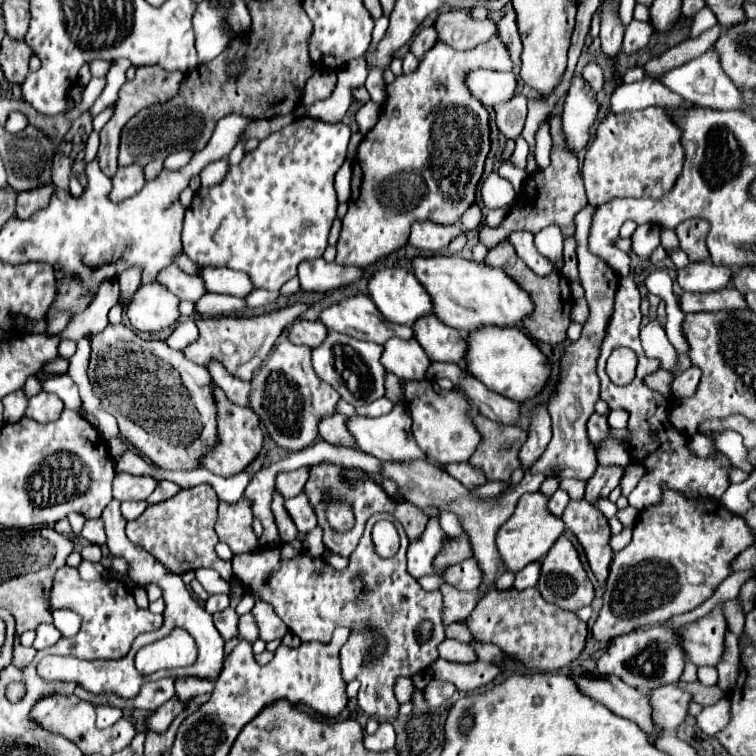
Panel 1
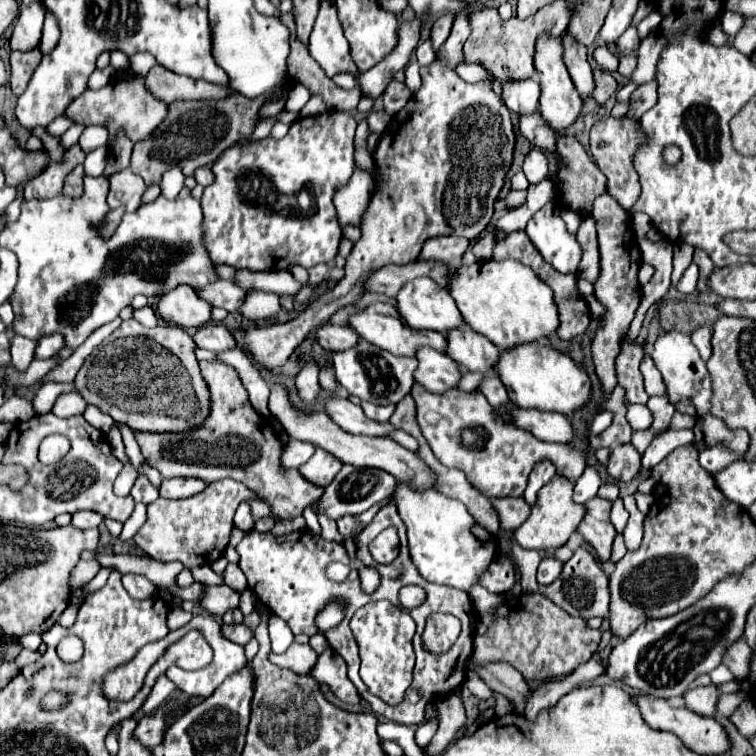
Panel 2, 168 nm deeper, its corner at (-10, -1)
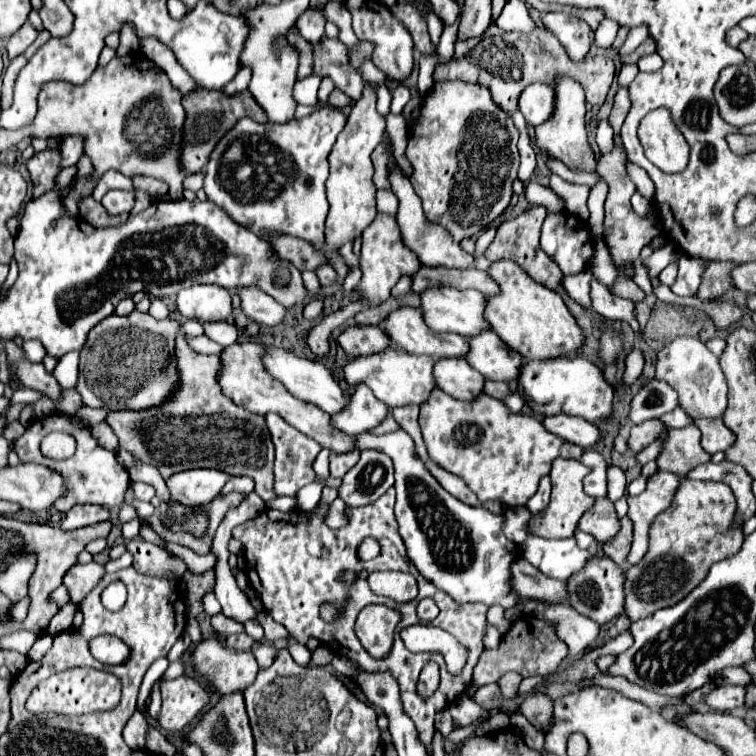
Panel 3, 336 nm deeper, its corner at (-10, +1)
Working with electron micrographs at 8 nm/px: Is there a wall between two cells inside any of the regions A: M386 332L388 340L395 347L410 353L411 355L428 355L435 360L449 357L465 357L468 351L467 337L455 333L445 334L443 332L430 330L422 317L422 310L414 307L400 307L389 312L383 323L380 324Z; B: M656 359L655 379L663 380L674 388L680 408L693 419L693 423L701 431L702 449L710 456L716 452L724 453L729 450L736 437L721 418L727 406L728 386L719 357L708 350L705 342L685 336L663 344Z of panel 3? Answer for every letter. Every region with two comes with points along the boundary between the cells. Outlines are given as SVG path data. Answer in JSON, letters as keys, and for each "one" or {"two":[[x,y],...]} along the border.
{"A":"one","B":{"two":[[720,418],[698,417],[693,420]]}}

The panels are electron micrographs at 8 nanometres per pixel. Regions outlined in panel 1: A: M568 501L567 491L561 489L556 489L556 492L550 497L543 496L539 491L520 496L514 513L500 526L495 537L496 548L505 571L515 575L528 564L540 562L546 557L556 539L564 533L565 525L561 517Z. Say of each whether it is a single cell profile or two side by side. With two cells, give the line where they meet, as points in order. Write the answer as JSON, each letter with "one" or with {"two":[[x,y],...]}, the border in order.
{"A":{"two":[[549,497],[545,507],[553,515],[560,518]]}}

